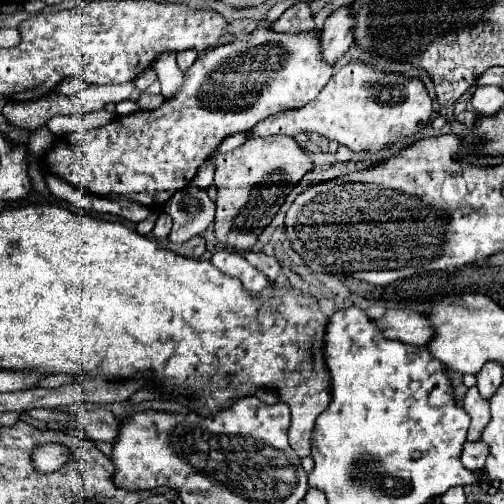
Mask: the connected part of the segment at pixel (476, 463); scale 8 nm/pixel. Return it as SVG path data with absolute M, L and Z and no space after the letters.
M480 440L480 442L466 442L460 460L468 470L482 470L486 458L488 458L488 444Z

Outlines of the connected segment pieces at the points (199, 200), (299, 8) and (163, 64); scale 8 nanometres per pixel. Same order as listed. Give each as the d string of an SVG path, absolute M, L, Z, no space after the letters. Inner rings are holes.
M202 188L178 190L164 206L174 226L168 234L170 242L186 242L204 232L214 222L214 202Z
M296 2L292 8L288 8L274 24L272 28L274 32L284 32L284 34L300 34L300 32L316 32L314 20L312 20L312 12L310 6L306 2Z
M176 52L162 54L160 58L156 58L156 62L152 62L152 68L156 70L158 80L162 84L162 96L170 98L184 82L184 74L176 64Z

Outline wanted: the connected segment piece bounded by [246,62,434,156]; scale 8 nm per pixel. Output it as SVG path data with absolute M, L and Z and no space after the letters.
M350 62L338 66L324 90L310 104L280 112L246 132L251 137L267 137L274 134L296 136L300 132L316 132L328 140L336 140L348 146L352 152L374 156L384 148L392 148L396 142L418 134L432 116L432 100L418 80L406 80L402 76L388 76L376 72L370 64Z

